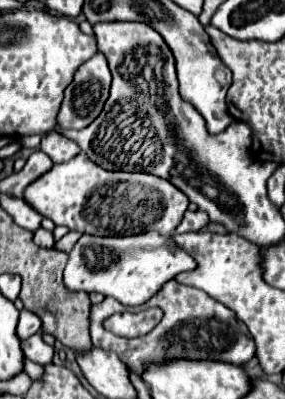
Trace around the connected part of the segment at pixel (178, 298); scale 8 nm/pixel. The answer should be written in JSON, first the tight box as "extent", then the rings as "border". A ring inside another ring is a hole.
{"extent":[91,281,255,375],"border":[[[169,281],[151,301],[147,301],[147,307],[159,307],[163,311],[163,319],[159,325],[137,339],[127,339],[113,335],[103,327],[103,321],[111,317],[117,311],[137,311],[135,307],[125,307],[123,303],[105,297],[103,303],[91,307],[91,343],[93,347],[101,347],[105,351],[113,351],[119,355],[127,367],[135,369],[137,375],[143,373],[143,369],[149,363],[165,361],[165,359],[213,359],[213,361],[225,361],[233,365],[243,365],[255,355],[253,339],[249,337],[247,327],[237,319],[237,315],[209,297],[205,291],[199,291],[195,287],[181,285],[177,281]]]}

